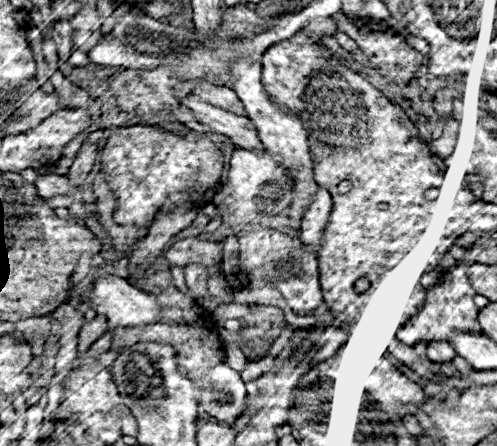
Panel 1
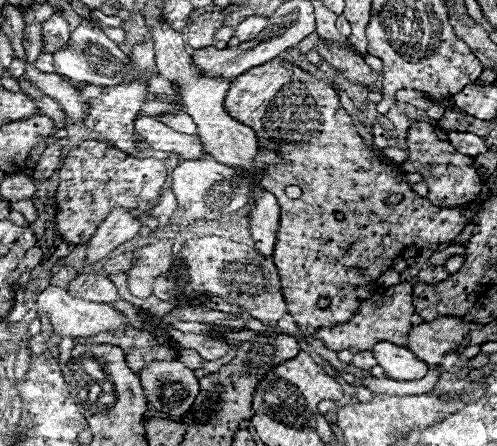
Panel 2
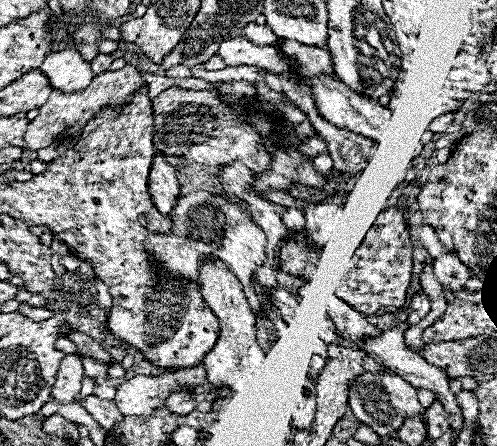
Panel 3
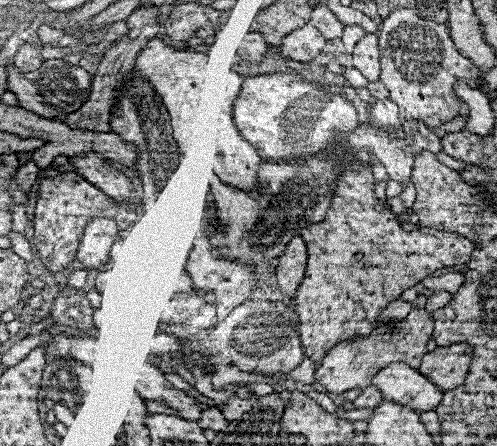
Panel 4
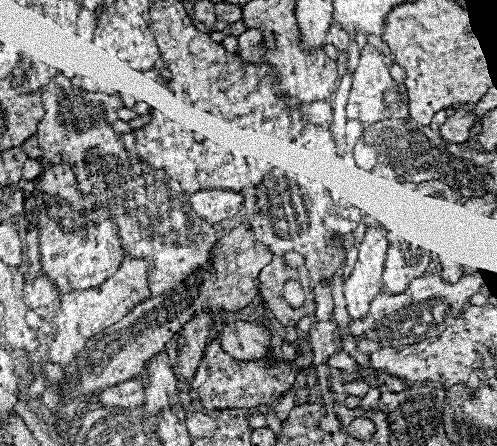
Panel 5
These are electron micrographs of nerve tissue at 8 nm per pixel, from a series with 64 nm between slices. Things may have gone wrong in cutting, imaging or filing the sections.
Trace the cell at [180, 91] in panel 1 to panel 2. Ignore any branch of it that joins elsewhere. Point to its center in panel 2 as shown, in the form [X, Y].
[151, 108]

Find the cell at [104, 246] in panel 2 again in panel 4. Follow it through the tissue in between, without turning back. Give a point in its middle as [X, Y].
[100, 234]

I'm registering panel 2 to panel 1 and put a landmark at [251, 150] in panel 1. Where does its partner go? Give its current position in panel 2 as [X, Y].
[195, 162]

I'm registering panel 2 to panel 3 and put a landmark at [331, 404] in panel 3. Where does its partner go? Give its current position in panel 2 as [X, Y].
[140, 57]

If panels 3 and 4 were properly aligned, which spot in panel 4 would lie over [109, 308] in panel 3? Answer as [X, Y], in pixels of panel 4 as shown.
[354, 135]

